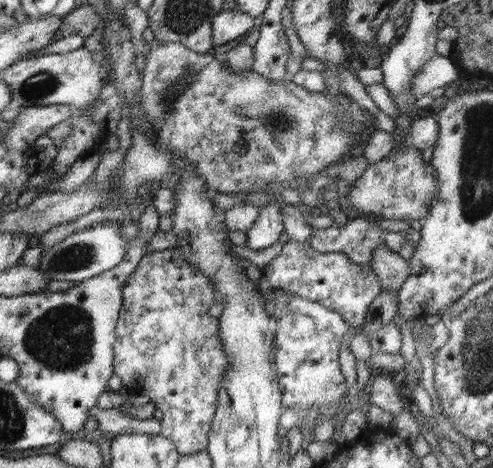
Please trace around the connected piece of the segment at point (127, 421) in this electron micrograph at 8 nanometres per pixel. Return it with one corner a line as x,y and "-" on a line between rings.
94,406
88,417
96,419
98,429
112,436
130,433
144,433
149,435
160,435
161,421
156,419
138,420
128,418
114,409
104,409

